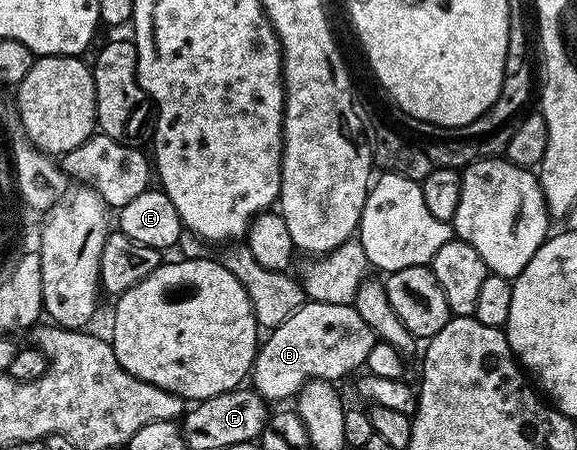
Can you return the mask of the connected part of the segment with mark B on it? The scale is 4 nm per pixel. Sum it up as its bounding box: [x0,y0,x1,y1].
[250,300,378,403]

